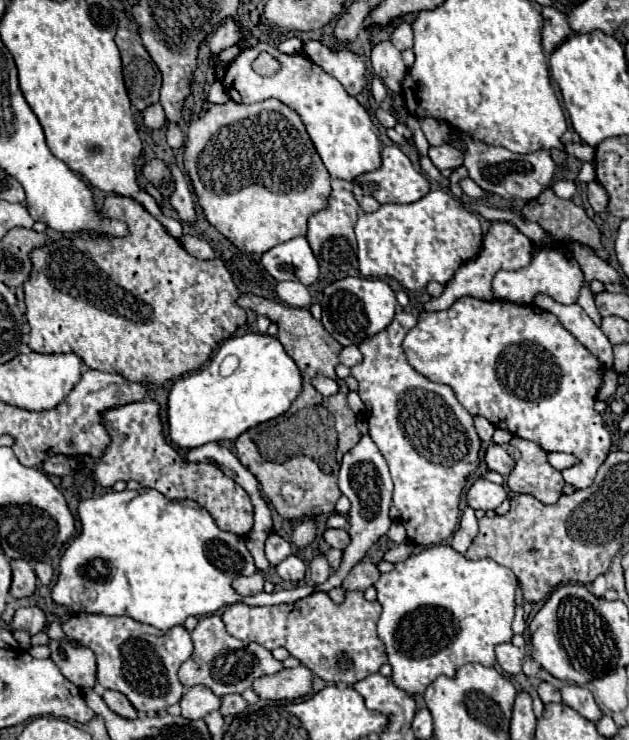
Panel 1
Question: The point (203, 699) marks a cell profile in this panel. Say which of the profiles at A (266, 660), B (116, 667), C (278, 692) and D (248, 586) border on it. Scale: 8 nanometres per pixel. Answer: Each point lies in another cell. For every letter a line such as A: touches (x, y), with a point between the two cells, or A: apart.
A: touches (206, 687)
B: touches (182, 695)
C: apart
D: apart

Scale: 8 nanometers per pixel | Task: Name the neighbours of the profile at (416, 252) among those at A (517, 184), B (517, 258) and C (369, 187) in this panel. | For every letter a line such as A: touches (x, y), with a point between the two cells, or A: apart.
A: touches (466, 169)
B: touches (466, 262)
C: touches (407, 203)

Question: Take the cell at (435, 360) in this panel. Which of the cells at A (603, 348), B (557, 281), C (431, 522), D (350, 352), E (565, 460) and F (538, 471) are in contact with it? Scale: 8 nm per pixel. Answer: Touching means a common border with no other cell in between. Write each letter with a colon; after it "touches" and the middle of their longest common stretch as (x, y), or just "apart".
A: touches (570, 333)
B: touches (512, 301)
C: touches (429, 377)
D: apart
E: touches (568, 453)
F: touches (531, 441)

